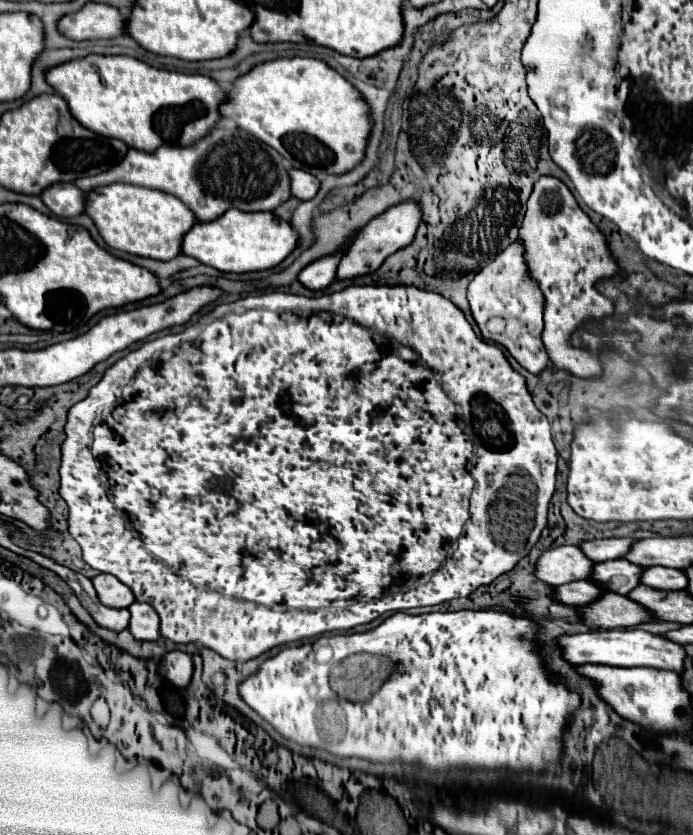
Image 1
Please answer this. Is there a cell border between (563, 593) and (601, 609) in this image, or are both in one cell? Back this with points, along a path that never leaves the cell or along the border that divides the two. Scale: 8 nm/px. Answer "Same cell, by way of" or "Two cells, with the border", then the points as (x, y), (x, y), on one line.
Two cells, with the border (579, 607), (587, 606), (588, 604), (591, 604), (592, 602), (599, 600), (600, 596), (606, 594), (607, 591)

